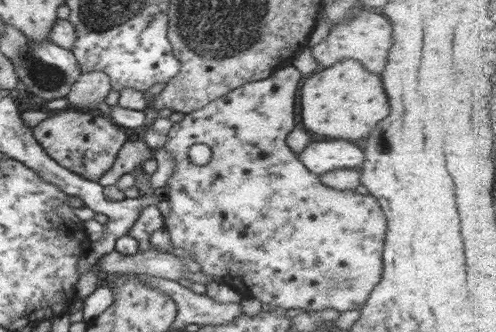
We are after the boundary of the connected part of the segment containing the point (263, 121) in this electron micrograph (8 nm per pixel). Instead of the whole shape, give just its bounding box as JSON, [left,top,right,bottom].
[163,65,387,313]

